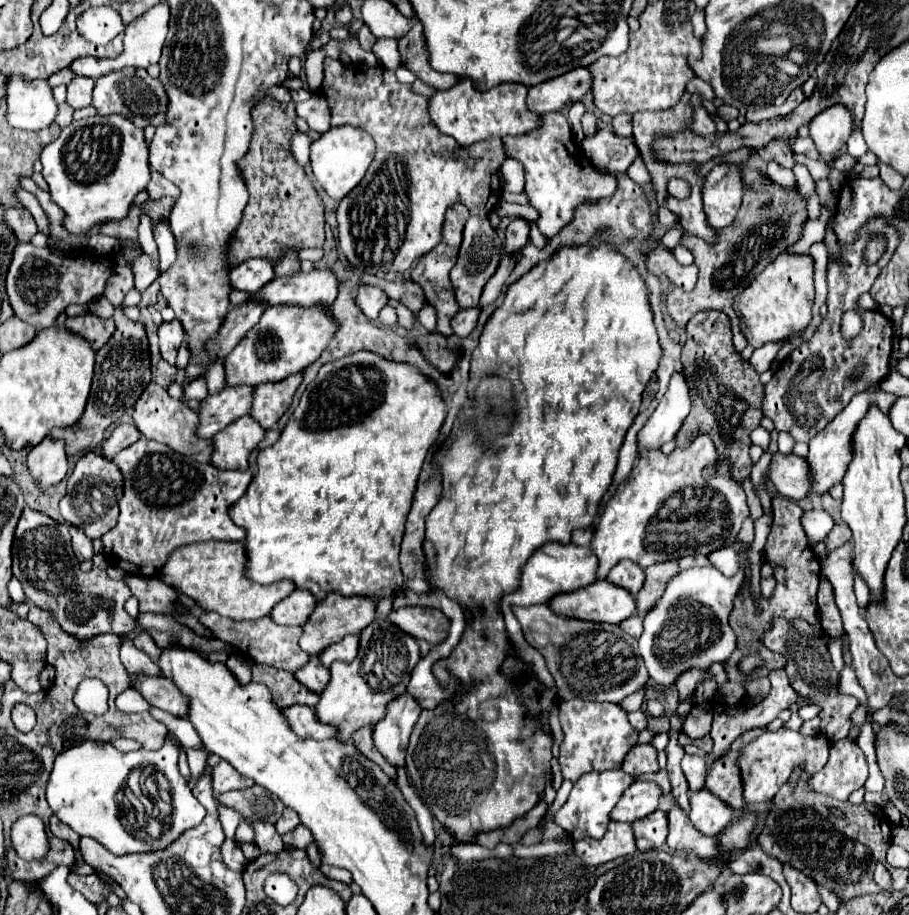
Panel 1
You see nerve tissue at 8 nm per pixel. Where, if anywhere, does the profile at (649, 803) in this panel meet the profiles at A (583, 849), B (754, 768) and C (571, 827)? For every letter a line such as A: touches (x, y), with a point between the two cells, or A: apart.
A: touches (621, 822)
B: apart
C: touches (619, 800)

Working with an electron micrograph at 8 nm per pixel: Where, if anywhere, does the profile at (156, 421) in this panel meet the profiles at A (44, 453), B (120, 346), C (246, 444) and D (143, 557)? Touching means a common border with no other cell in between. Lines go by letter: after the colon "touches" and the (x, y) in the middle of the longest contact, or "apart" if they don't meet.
A: apart
B: touches (141, 393)
C: touches (210, 452)
D: touches (175, 450)

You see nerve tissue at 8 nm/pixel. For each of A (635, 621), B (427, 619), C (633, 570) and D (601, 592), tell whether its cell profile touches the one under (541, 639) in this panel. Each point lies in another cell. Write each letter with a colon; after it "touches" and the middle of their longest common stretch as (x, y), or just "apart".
A: touches (627, 633)
B: apart
C: apart
D: touches (578, 618)

